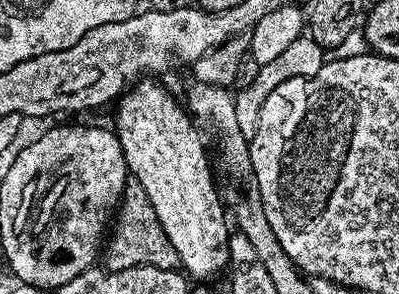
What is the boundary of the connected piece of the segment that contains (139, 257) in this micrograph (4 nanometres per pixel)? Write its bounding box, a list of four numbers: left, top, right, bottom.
[104,177,179,272]

